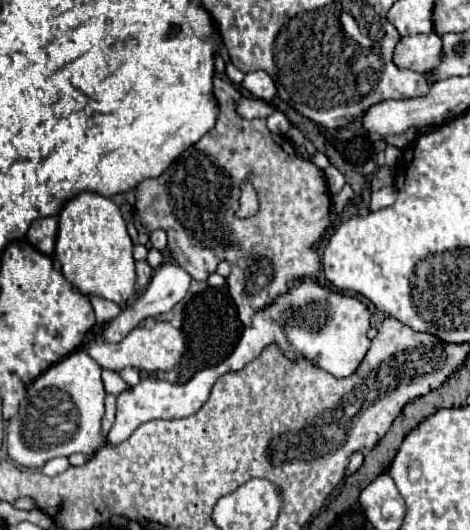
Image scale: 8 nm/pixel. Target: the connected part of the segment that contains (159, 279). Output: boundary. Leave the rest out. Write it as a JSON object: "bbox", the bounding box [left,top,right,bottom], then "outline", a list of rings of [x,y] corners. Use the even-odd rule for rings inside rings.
{"bbox":[102,263,190,343],"outline":[[[170,263],[160,265],[160,267],[154,271],[154,277],[152,277],[152,281],[150,281],[146,293],[140,295],[140,297],[138,297],[132,305],[128,305],[126,309],[122,309],[122,313],[120,313],[110,325],[104,327],[102,339],[108,341],[108,343],[120,343],[120,341],[126,337],[126,333],[130,333],[130,331],[138,325],[140,319],[144,319],[144,317],[156,317],[156,315],[168,313],[178,301],[184,299],[188,287],[190,287],[190,275],[188,275],[182,267],[170,265]]]}

